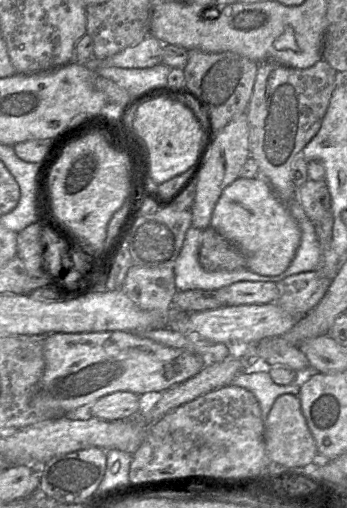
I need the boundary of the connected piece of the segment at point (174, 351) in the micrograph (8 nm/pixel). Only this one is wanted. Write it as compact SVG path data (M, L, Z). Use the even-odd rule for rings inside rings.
M126 331L52 333L43 340L43 356L45 368L33 397L34 412L38 415L47 410L77 410L116 391L137 395L162 393L205 366L198 354Z

